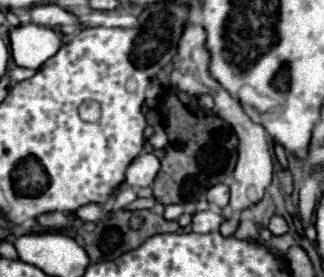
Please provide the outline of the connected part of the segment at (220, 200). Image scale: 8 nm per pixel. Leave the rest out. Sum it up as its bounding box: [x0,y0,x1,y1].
[206,183,230,209]

